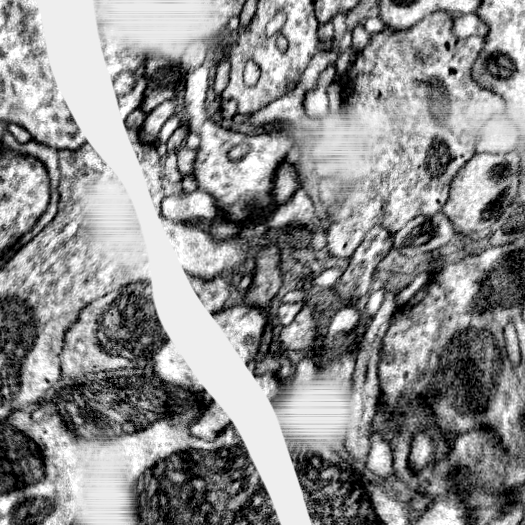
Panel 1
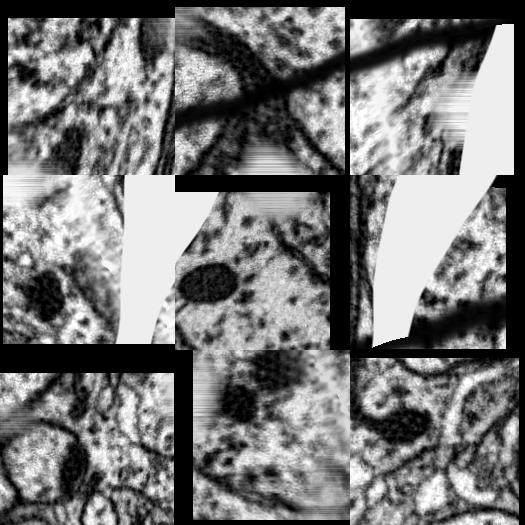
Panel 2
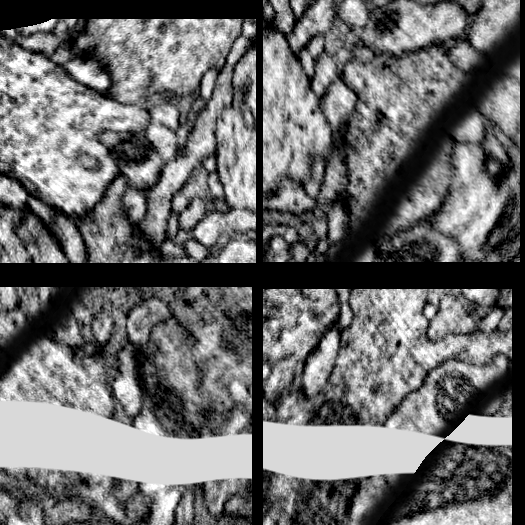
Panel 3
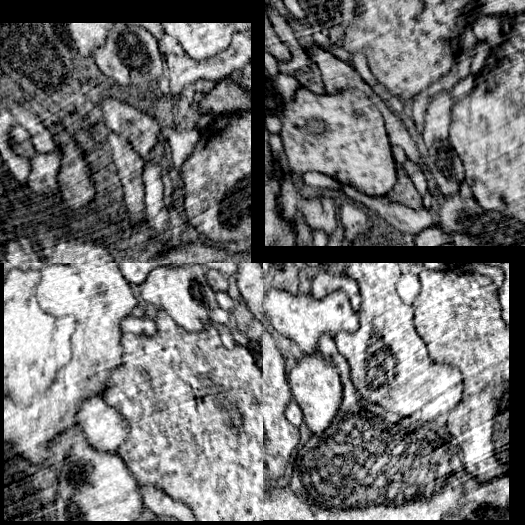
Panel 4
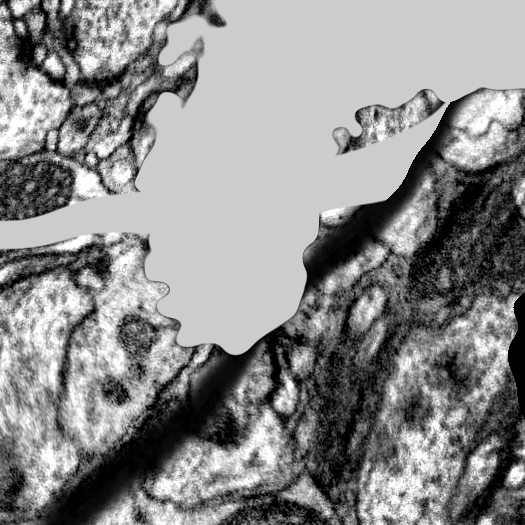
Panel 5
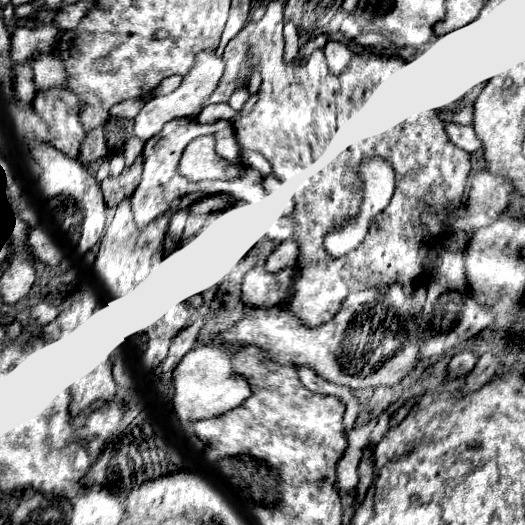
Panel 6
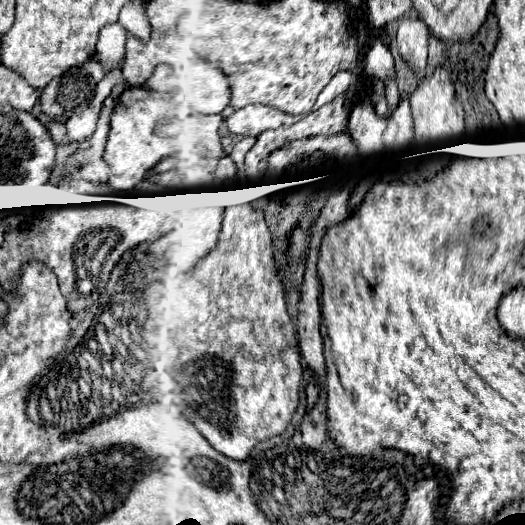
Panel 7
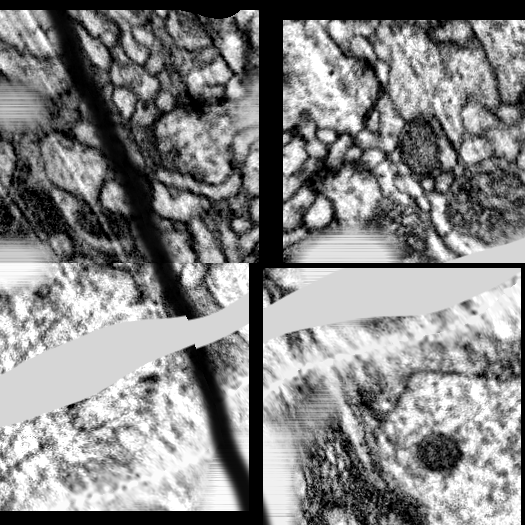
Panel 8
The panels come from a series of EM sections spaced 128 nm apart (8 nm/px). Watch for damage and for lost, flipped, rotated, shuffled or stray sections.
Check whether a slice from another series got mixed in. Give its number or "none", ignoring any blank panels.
2

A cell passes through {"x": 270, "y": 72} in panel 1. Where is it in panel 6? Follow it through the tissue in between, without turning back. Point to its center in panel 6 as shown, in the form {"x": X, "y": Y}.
{"x": 157, "y": 191}

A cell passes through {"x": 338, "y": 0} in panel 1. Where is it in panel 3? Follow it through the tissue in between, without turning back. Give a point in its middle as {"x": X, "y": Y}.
{"x": 318, "y": 19}

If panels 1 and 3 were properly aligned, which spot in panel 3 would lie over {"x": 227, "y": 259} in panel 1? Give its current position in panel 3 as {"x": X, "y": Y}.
{"x": 505, "y": 354}

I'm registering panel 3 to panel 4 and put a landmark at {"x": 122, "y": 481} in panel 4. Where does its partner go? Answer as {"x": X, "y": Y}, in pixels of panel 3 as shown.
{"x": 465, "y": 174}

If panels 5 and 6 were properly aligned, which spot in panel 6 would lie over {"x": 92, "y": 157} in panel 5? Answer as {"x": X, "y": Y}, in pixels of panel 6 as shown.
{"x": 105, "y": 179}

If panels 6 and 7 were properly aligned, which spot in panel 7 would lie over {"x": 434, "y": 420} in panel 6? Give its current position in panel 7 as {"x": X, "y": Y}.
{"x": 369, "y": 254}

